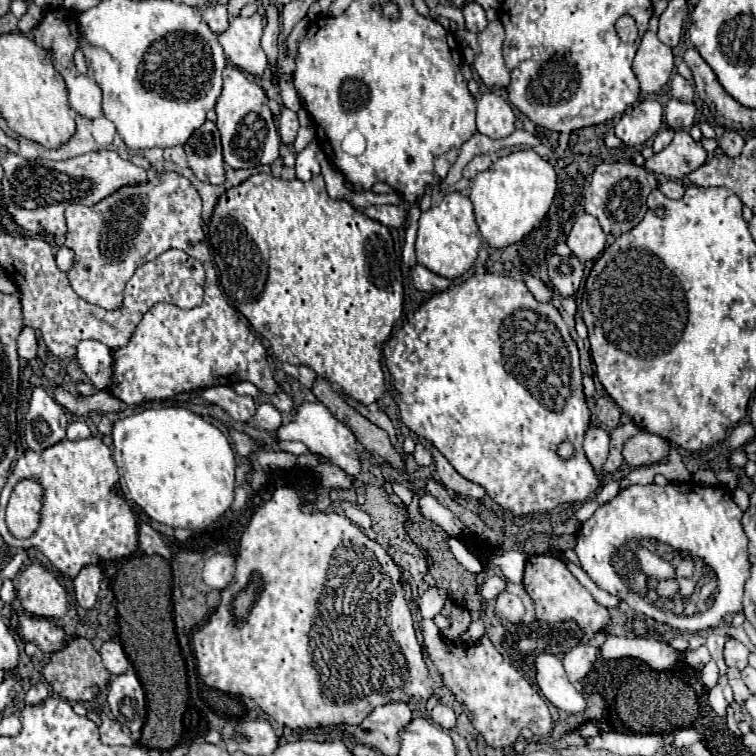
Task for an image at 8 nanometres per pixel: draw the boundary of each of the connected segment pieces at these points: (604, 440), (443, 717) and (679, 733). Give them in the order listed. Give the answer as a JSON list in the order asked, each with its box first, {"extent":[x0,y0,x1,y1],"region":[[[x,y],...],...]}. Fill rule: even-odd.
[{"extent":[584,424,608,472],"region":[[[590,424],[590,428],[584,434],[584,452],[596,472],[600,472],[604,460],[608,458],[608,440],[608,432],[596,424]]]},{"extent":[430,704,456,729],"region":[[[438,704],[432,708],[430,712],[430,718],[440,724],[442,728],[451,729],[456,724],[456,715],[451,708],[448,708],[447,705]]]},{"extent":[671,728,702,747],"region":[[[693,728],[678,729],[671,733],[672,744],[676,747],[684,747],[702,741],[702,735]]]}]

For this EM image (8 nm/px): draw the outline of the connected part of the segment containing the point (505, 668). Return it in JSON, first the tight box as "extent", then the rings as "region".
{"extent":[420,620,554,746],"region":[[[422,620],[420,628],[432,664],[438,668],[446,688],[462,704],[468,720],[484,736],[488,746],[512,746],[522,728],[530,728],[540,738],[550,736],[554,722],[548,704],[540,698],[532,684],[510,662],[504,660],[488,636],[482,636],[472,646],[456,646],[440,638],[440,630],[432,620]]]}

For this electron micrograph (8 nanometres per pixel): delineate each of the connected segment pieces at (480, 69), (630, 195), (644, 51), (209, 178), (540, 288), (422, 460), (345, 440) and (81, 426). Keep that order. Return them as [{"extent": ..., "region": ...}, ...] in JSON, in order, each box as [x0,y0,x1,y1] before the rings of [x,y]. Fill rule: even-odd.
[{"extent":[458,20,510,88],"region":[[[494,20],[482,30],[480,34],[472,34],[458,22],[458,38],[464,40],[474,50],[474,68],[480,80],[492,88],[506,88],[510,82],[510,72],[502,58],[502,42],[504,42],[504,28],[500,20]]]},{"extent":[584,160,658,236],"region":[[[618,160],[612,164],[600,164],[590,180],[590,186],[584,196],[584,210],[596,216],[602,224],[606,234],[620,236],[632,230],[646,214],[646,198],[648,194],[658,188],[658,182],[650,170],[644,166],[636,166],[630,160]]]},{"extent":[634,32,674,92],"region":[[[646,32],[642,38],[642,44],[634,58],[634,74],[640,82],[642,92],[658,92],[670,78],[674,68],[672,50],[662,44],[656,36],[656,32]]]},{"extent":[184,120,224,184],"region":[[[206,120],[192,138],[184,144],[188,166],[192,172],[210,184],[224,184],[224,158],[222,158],[222,146],[220,146],[220,134],[214,122]]]},{"extent":[524,276,550,302],"region":[[[526,276],[526,278],[524,278],[524,282],[526,282],[528,290],[536,296],[536,300],[540,300],[540,302],[550,302],[548,288],[546,288],[538,278],[534,278],[534,276]]]},{"extent":[414,442,432,466],"region":[[[416,442],[416,452],[414,452],[414,460],[420,466],[430,466],[432,464],[432,454],[428,450],[428,446],[424,442]]]},{"extent":[278,402,360,476],"region":[[[304,402],[298,412],[296,412],[296,418],[290,422],[290,424],[282,424],[278,430],[278,440],[300,440],[308,446],[310,454],[304,454],[304,456],[298,456],[298,466],[302,468],[314,468],[318,464],[318,458],[314,454],[322,454],[326,458],[330,458],[330,462],[338,468],[342,468],[344,472],[352,474],[352,476],[358,476],[360,474],[360,460],[358,460],[358,454],[356,454],[356,438],[354,434],[350,432],[348,426],[344,426],[342,422],[338,422],[330,410],[316,402],[316,404],[310,404],[310,402]]]},{"extent":[68,420,90,438],"region":[[[76,420],[76,422],[72,422],[72,424],[68,426],[68,438],[88,438],[88,436],[90,436],[88,424]]]}]

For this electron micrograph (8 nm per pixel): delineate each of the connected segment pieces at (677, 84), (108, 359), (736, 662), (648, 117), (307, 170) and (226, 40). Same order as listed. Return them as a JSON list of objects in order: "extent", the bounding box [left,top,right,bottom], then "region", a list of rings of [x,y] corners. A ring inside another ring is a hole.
[{"extent":[670,74,694,102],"region":[[[674,74],[670,78],[670,92],[672,92],[672,98],[676,98],[680,102],[692,102],[694,100],[694,88],[680,74]]]},{"extent":[76,340,114,390],"region":[[[84,340],[78,344],[76,360],[98,390],[110,386],[114,358],[112,358],[112,350],[108,346],[104,346],[102,342]]]},{"extent":[724,640,748,670],"region":[[[726,640],[724,644],[724,662],[742,670],[748,664],[748,648],[738,640]]]},{"extent":[614,100,662,148],"region":[[[644,100],[638,106],[634,106],[630,114],[624,114],[620,118],[620,122],[614,126],[614,134],[616,134],[616,138],[622,140],[624,146],[636,148],[636,146],[644,144],[650,136],[654,136],[660,130],[660,126],[662,126],[662,106],[656,100]]]},{"extent":[296,142,320,182],"region":[[[312,142],[302,152],[296,154],[296,178],[298,180],[306,182],[312,176],[320,174],[320,164],[316,160],[316,152],[318,152],[318,146],[316,146],[316,142]]]},{"extent":[218,12,268,76],"region":[[[256,12],[250,18],[242,16],[232,18],[228,30],[218,36],[218,42],[224,48],[228,60],[236,68],[254,76],[264,74],[264,70],[268,68],[266,54],[260,48],[262,28],[264,28],[262,16]]]}]

